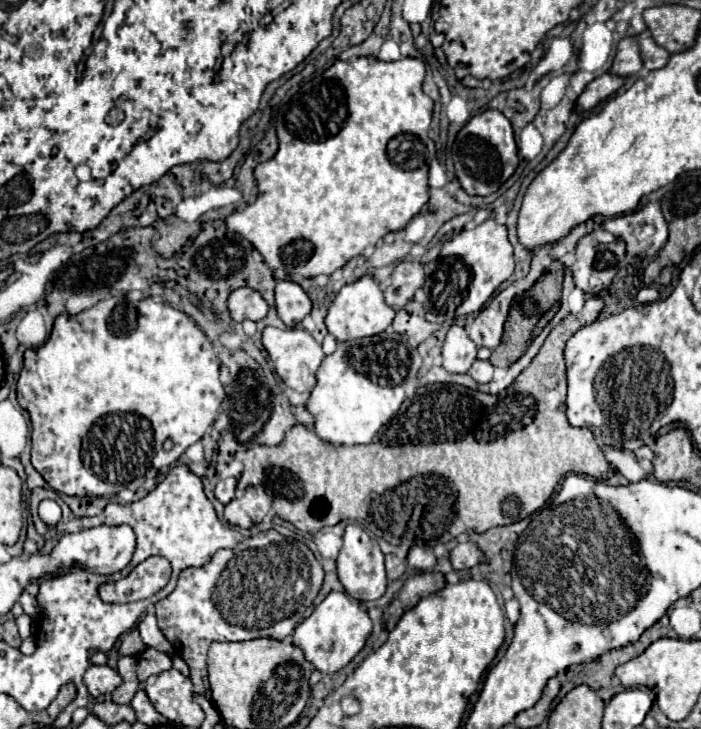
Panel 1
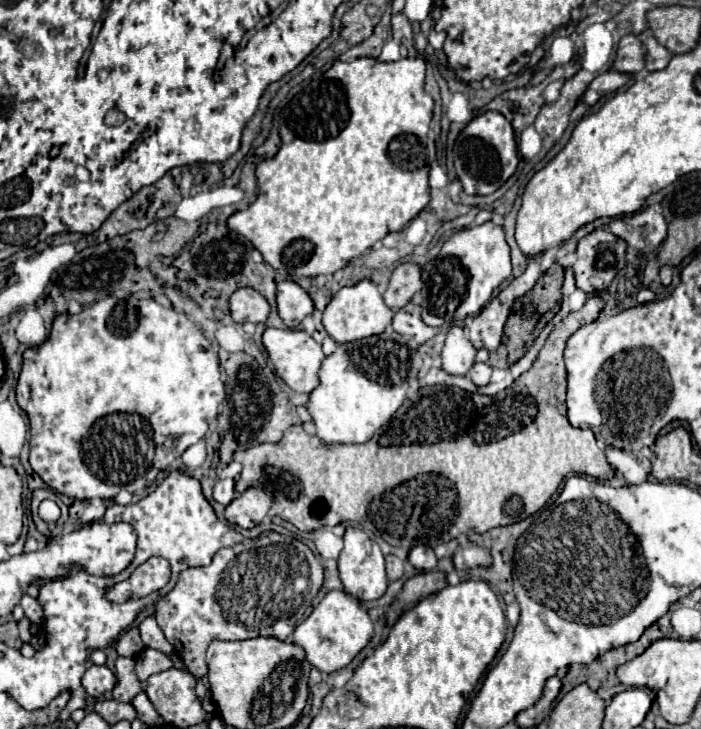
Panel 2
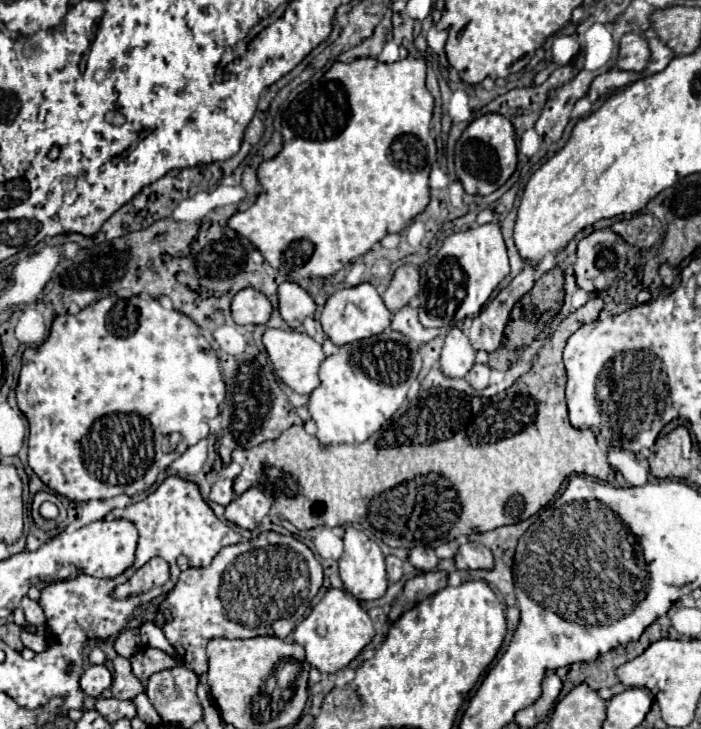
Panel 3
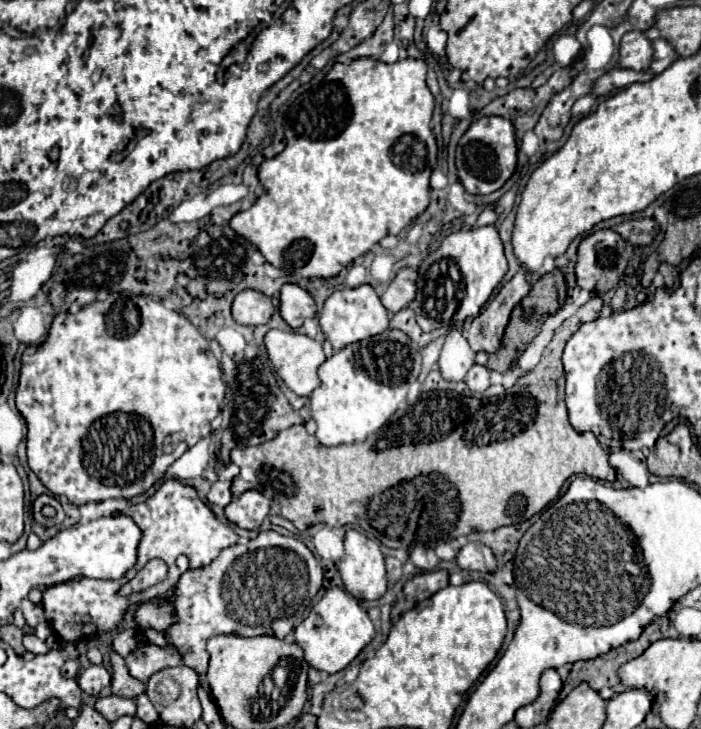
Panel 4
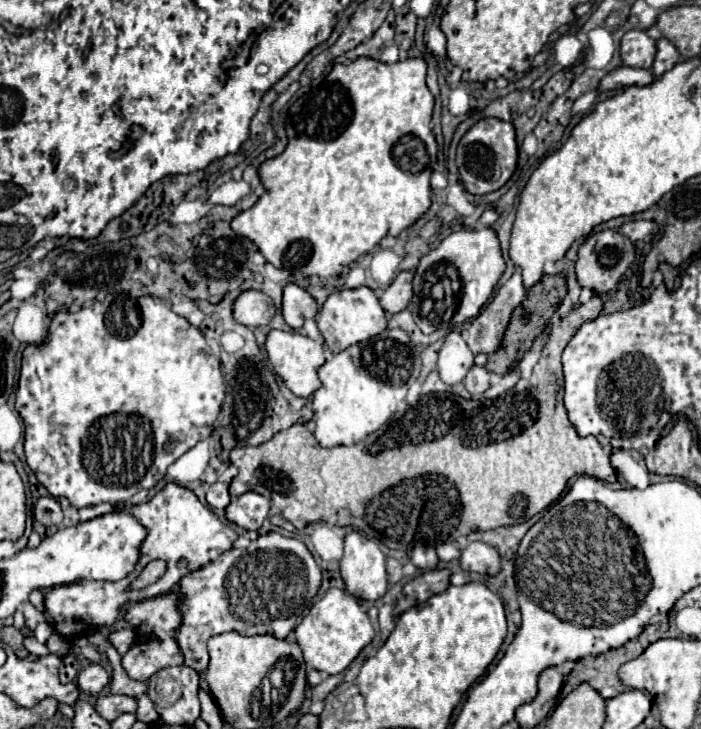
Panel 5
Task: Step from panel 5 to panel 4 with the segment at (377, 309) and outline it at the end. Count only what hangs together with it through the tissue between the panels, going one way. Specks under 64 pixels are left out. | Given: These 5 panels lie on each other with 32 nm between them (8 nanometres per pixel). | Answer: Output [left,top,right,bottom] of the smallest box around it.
[320,284,390,350]

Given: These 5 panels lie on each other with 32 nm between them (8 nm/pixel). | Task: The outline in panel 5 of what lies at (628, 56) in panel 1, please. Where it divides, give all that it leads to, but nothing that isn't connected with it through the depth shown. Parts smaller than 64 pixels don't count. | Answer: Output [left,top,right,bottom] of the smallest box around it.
[620,30,656,68]

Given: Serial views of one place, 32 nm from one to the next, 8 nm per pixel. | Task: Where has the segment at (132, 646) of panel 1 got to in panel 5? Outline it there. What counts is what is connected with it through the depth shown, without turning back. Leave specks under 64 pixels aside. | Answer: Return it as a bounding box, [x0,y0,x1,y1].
[110,628,136,656]

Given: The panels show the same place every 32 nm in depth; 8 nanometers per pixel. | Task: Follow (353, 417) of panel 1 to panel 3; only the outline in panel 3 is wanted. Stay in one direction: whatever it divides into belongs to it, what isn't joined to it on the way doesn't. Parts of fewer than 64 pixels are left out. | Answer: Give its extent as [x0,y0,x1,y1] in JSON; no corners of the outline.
[308,330,410,444]

